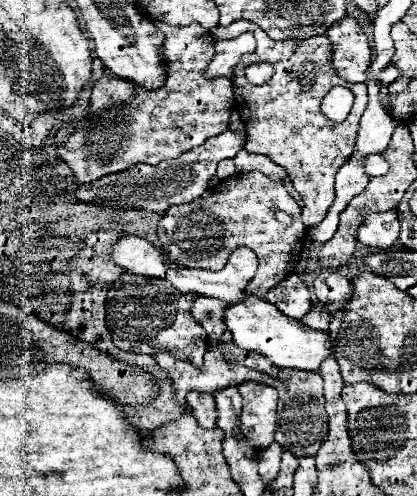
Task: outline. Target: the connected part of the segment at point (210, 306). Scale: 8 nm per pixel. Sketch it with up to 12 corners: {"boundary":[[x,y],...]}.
{"boundary":[[208,296],[192,302],[192,316],[212,342],[226,330],[222,312],[226,302]]}

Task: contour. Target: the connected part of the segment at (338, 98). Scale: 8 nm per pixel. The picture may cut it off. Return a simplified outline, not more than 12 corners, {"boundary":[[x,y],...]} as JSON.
{"boundary":[[334,86],[322,100],[322,114],[342,122],[354,102],[344,86]]}

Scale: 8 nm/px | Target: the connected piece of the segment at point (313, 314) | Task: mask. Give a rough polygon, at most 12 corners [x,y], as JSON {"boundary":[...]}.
{"boundary":[[314,306],[302,320],[312,330],[326,332],[330,312]]}

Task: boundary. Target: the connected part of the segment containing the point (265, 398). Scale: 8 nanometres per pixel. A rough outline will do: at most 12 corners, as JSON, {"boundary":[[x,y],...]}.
{"boundary":[[260,382],[238,386],[240,430],[264,450],[274,442],[278,394]]}

